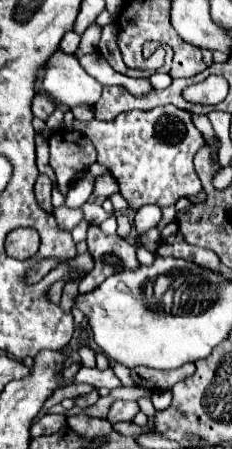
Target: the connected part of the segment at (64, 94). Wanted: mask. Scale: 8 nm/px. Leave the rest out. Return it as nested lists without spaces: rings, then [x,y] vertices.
[[[61,51],[51,55],[51,59],[45,63],[43,89],[53,101],[67,107],[93,107],[101,97],[101,83],[85,73],[75,55]]]

